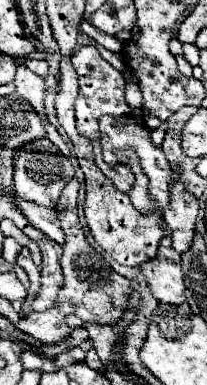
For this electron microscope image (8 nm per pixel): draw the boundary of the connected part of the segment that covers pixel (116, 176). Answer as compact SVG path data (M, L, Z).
M95 159L95 163L97 163L99 169L107 175L107 179L113 181L113 185L115 185L117 189L121 189L121 191L127 193L127 191L131 189L131 185L135 183L135 175L133 175L133 171L131 171L129 167L119 165L119 167L111 169L111 167L107 167L107 163L105 163L103 159Z

